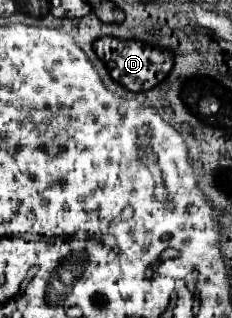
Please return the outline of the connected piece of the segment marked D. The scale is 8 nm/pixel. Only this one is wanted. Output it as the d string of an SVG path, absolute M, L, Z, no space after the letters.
M99 38L93 44L95 54L103 60L103 64L109 70L109 76L119 82L123 88L127 88L129 92L147 92L153 86L157 86L159 82L163 82L163 78L169 74L169 70L173 68L173 54L167 50L159 50L159 48L151 48L145 46L143 42L135 42L135 40L119 40L119 38Z

